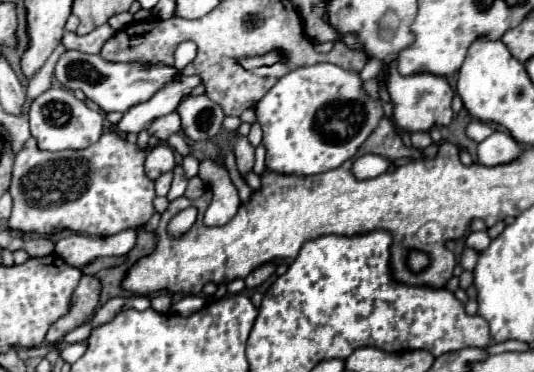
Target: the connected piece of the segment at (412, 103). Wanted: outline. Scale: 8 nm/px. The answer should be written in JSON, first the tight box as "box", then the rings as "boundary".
{"box":[381,63,455,133],"boundary":[[[395,63],[383,65],[381,77],[387,83],[387,91],[391,97],[391,105],[393,105],[391,123],[395,127],[395,131],[415,133],[415,131],[429,131],[433,125],[445,127],[451,123],[451,119],[453,119],[451,101],[453,101],[455,91],[447,79],[443,79],[439,75],[427,75],[427,73],[399,75],[399,71],[395,71]]]}

